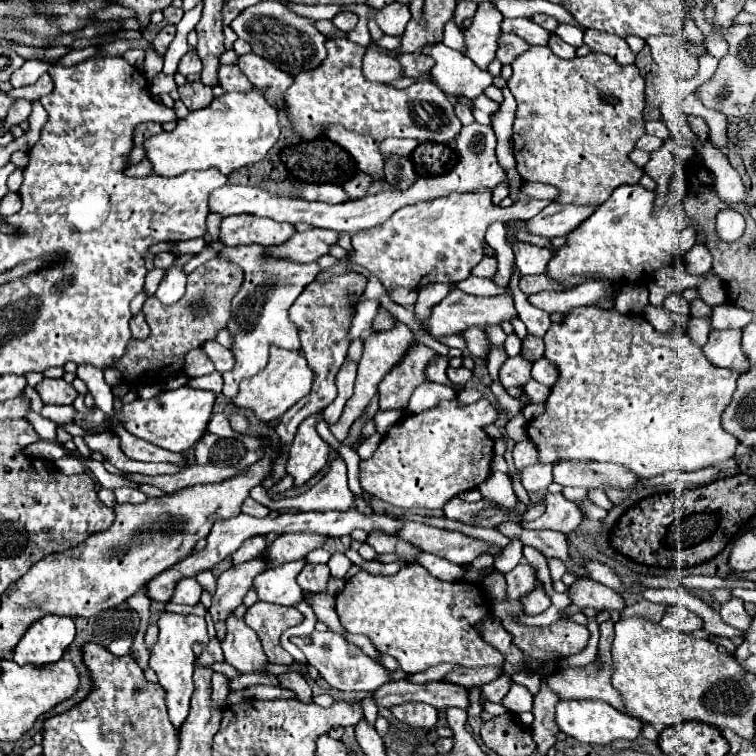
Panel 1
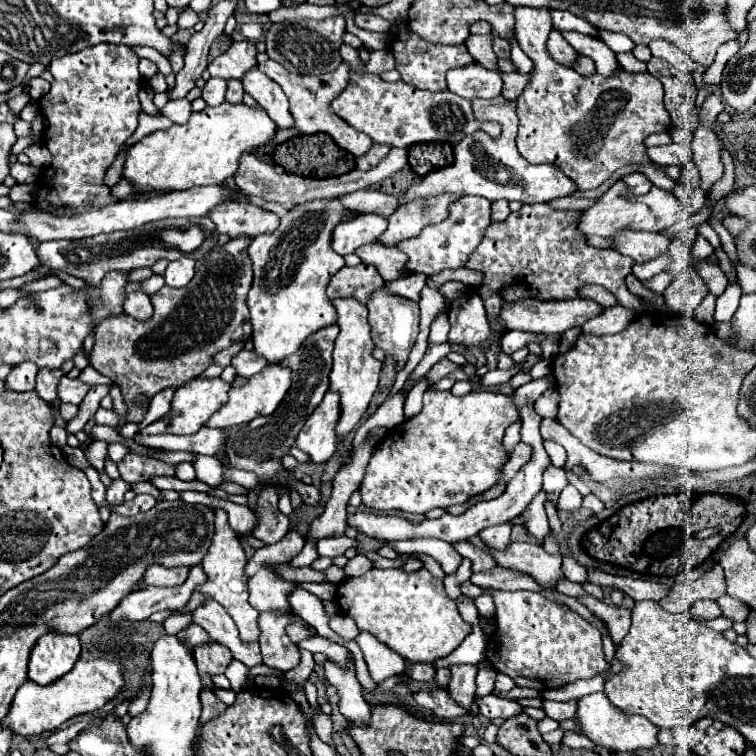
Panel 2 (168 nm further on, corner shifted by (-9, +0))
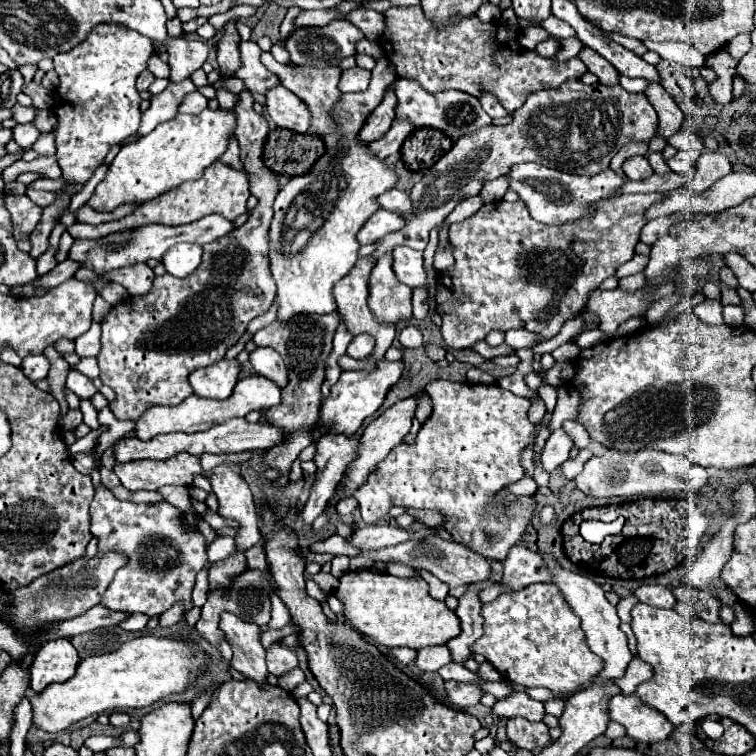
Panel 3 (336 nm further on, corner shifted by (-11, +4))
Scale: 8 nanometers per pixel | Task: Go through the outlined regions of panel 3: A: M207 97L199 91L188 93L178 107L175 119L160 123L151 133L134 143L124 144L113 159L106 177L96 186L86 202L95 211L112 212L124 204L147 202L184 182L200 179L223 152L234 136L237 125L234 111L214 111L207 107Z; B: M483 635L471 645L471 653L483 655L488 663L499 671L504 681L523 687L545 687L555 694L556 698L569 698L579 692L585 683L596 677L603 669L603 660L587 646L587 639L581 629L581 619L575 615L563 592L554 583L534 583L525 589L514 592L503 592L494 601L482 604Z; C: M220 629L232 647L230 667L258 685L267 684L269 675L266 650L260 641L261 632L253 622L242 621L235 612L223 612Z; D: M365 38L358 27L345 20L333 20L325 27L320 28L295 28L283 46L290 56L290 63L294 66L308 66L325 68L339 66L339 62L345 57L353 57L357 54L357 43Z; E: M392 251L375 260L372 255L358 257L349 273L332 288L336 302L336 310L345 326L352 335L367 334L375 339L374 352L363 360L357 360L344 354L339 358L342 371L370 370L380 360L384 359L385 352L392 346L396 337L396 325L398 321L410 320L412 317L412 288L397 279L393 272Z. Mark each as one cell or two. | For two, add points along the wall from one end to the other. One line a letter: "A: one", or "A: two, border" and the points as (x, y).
A: two, border (206, 108), (194, 114), (178, 113)
B: one
C: one
D: one
E: two, border (376, 260), (374, 267), (367, 277), (367, 306), (379, 321), (394, 324)

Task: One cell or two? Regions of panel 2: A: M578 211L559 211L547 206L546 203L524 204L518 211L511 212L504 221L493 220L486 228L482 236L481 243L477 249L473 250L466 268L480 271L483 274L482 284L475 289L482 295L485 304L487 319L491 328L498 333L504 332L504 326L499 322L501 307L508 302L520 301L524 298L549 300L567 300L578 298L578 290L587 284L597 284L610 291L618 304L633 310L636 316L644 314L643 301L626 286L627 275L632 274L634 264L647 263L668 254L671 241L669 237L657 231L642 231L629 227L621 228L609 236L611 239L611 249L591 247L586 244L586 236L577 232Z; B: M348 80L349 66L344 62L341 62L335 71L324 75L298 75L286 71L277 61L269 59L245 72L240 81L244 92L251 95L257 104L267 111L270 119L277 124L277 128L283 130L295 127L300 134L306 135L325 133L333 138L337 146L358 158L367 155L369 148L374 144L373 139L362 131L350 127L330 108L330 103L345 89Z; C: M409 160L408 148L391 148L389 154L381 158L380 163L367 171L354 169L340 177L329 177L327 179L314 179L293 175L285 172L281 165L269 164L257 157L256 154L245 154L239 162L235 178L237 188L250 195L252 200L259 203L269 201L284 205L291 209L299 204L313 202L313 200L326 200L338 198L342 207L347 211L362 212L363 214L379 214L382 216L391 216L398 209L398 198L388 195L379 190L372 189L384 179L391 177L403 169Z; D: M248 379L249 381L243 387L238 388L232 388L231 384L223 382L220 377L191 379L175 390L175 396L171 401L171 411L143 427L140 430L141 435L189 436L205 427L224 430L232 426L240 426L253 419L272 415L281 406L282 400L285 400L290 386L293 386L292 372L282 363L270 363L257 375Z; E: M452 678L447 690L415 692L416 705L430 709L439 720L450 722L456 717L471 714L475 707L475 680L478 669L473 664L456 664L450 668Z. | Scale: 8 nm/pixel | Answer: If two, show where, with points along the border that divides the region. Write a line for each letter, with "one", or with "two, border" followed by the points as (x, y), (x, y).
A: two, border (611, 248), (629, 256), (635, 263)
B: two, border (257, 67), (274, 80), (285, 95), (288, 103), (288, 112), (291, 115), (294, 126)
C: two, border (371, 187), (346, 192), (338, 198)
D: two, border (231, 387), (227, 391), (226, 401), (204, 423), (206, 426)
E: two, border (447, 690), (448, 694), (466, 713)

